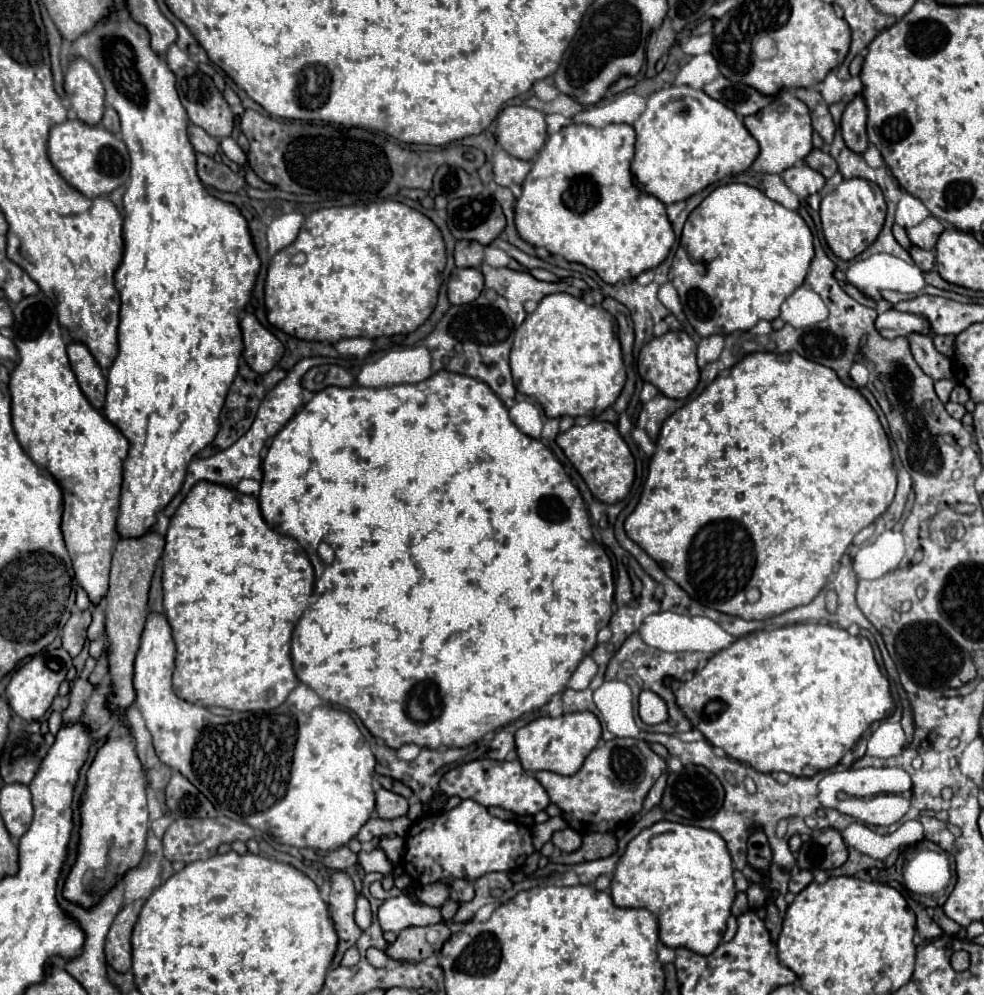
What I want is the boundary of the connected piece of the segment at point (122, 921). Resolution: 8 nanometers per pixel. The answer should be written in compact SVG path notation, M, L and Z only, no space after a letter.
M134 901L132 905L124 907L106 937L106 963L116 971L116 973L126 973L130 969L130 935L132 935L132 927L138 919L138 913L142 909L142 901Z

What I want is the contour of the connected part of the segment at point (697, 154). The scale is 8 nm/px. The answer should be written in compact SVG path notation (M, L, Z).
M666 87L648 97L644 113L631 125L636 131L636 155L631 171L642 191L660 199L664 205L686 201L706 185L722 181L725 177L738 175L754 163L758 155L758 141L748 133L742 117L730 111L726 105L710 99L704 91L692 87Z

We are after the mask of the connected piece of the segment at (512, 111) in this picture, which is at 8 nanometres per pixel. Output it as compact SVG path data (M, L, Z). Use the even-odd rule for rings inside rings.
M510 105L500 111L496 141L516 159L532 161L546 141L544 113L526 105Z

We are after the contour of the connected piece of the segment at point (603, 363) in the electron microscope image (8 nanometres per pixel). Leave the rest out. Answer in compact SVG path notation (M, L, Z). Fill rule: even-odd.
M566 293L548 295L516 329L510 367L518 391L536 397L548 417L598 417L620 395L625 381L612 315Z

